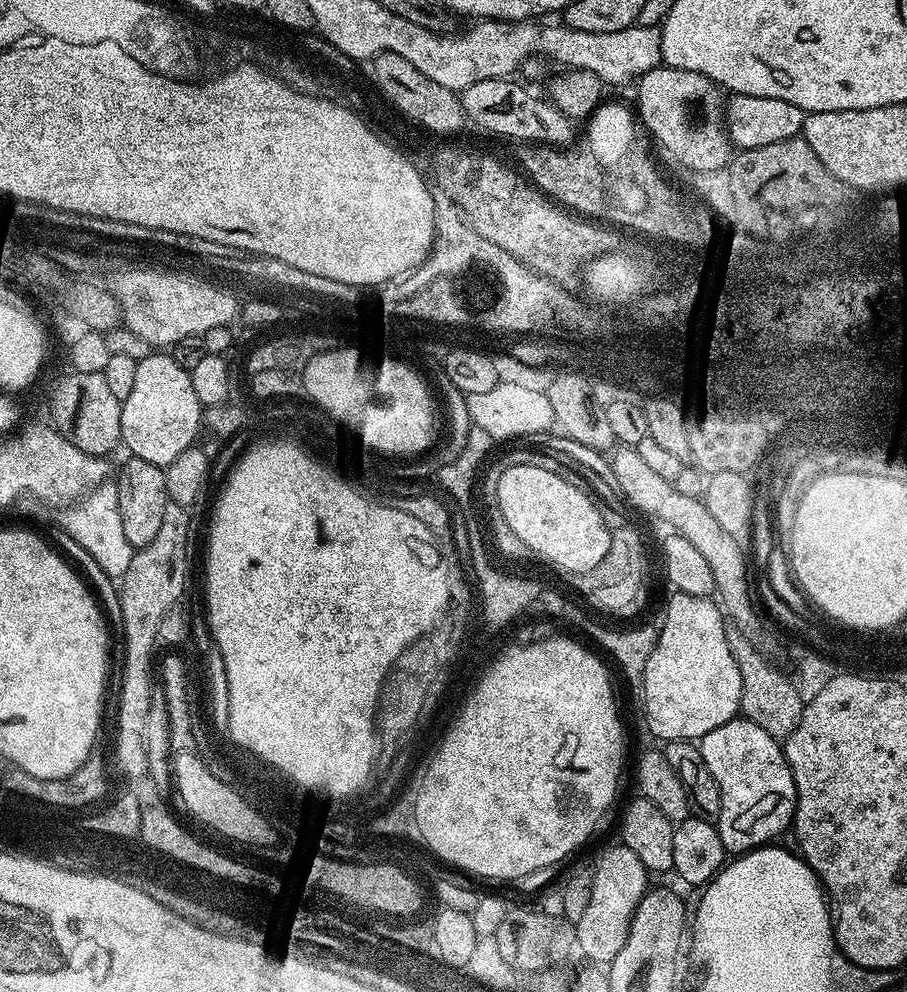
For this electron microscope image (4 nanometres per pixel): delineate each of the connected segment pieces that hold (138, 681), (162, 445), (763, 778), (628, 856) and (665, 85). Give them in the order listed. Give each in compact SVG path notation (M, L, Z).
M169 503L162 517L162 526L154 540L144 548L133 551L130 570L119 581L120 584L120 620L124 623L124 685L118 688L118 696L149 696L154 684L148 677L152 668L152 651L158 648L162 618L181 602L184 583L188 580L188 535L192 532L192 520L189 509L181 504Z
M153 354L137 360L136 365L138 371L130 390L130 398L126 398L120 405L120 439L133 457L166 466L174 462L182 450L197 443L202 406L198 402L198 394L194 394L194 382L190 382L189 369L178 366L171 354Z
M737 718L718 726L718 730L710 730L698 741L702 754L702 762L710 766L710 774L714 774L714 782L718 782L718 790L722 794L722 810L720 817L714 821L720 832L722 846L729 853L745 854L753 849L771 845L784 831L793 827L796 818L796 787L790 766L784 757L781 741L775 740L762 726L743 718Z
M617 846L605 854L601 860L595 861L596 877L591 891L590 902L580 921L575 923L578 952L584 955L585 961L596 966L607 966L626 946L628 931L636 913L638 902L642 902L645 892L650 887L650 873L642 862L638 862L638 854L634 850Z
M661 66L642 74L634 88L639 123L653 141L656 139L682 167L689 168L689 173L716 171L728 165L734 145L728 138L719 100L720 85L697 72Z

